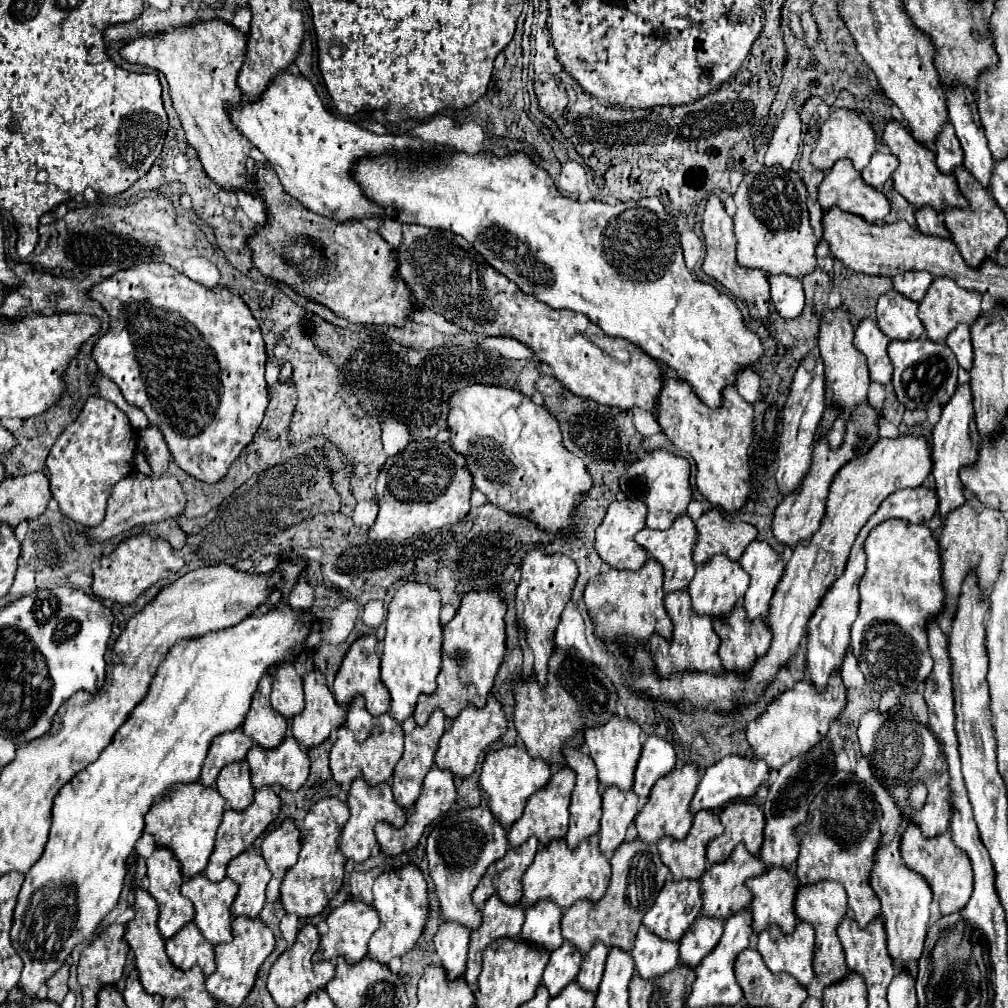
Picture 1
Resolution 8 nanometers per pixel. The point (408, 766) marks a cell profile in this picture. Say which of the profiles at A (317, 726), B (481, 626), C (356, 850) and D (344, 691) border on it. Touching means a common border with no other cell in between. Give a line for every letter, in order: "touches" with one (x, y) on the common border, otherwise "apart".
A: apart
B: touches (431, 713)
C: touches (394, 800)
D: apart

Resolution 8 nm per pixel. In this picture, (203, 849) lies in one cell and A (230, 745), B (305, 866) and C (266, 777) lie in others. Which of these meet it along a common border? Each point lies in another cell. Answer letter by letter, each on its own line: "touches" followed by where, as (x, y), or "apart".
A: touches (205, 785)
B: apart
C: apart

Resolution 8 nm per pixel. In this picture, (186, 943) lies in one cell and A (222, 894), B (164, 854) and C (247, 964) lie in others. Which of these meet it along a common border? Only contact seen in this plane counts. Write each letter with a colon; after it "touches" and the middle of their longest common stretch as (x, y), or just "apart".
A: touches (203, 934)
B: touches (179, 930)
C: touches (215, 962)

